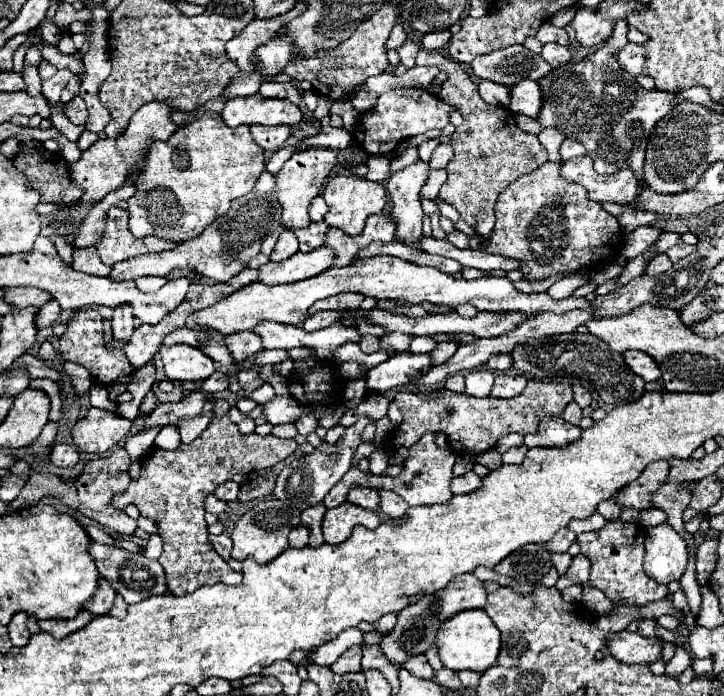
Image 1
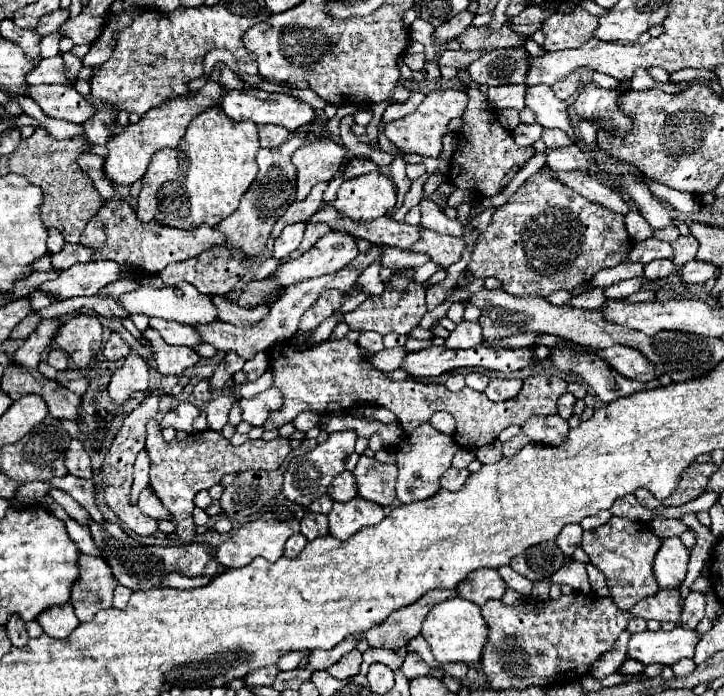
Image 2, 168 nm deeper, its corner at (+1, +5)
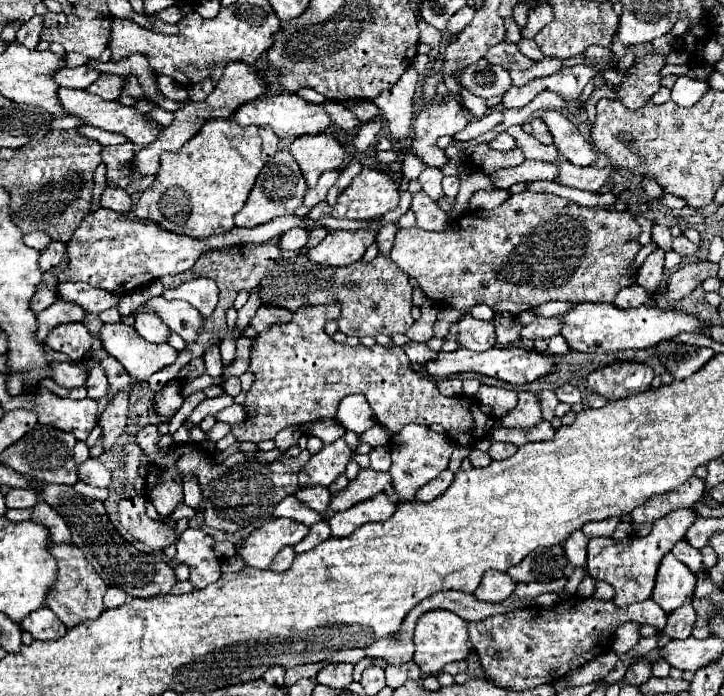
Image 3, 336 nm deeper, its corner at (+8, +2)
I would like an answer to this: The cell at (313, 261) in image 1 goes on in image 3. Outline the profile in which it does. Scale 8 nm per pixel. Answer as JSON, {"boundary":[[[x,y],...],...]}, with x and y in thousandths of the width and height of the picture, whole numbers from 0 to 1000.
{"boundary":[[[461,330],[428,359],[425,371],[448,382],[481,382],[494,376],[511,351],[519,345],[517,330]]]}

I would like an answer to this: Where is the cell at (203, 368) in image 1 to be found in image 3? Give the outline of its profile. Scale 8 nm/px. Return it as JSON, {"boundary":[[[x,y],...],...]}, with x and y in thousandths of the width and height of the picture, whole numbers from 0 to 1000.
{"boundary":[[[169,463],[144,466],[138,471],[138,486],[149,509],[155,509],[188,546],[204,546],[213,534],[243,517],[243,503],[235,494],[210,494]]]}

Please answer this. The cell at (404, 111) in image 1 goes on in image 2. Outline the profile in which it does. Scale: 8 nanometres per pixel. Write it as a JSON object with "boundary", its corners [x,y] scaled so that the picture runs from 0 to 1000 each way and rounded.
{"boundary":[[[617,128],[617,131],[595,131],[587,145],[562,168],[540,174],[529,182],[529,194],[543,203],[551,214],[559,220],[579,220],[579,223],[595,223],[604,226],[609,220],[609,200],[617,191],[617,180],[626,168],[637,168],[645,154],[645,136],[640,131]]]}

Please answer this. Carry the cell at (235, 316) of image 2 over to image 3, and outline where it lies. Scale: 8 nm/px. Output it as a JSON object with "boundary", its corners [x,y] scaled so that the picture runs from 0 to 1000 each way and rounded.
{"boundary":[[[287,399],[260,402],[260,405],[254,405],[251,411],[246,411],[240,417],[227,417],[224,425],[229,431],[254,431],[254,434],[260,434],[282,457],[293,451],[293,445],[298,443],[298,434],[301,434],[298,405],[293,405]]]}

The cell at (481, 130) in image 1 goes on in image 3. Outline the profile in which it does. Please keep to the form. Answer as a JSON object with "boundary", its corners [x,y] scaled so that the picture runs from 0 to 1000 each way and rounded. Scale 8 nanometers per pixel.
{"boundary":[[[663,207],[652,218],[649,230],[652,230],[655,239],[666,241],[669,250],[680,250],[680,247],[685,247],[691,241],[702,241],[702,239],[721,236],[724,233],[724,221],[715,213],[710,213],[704,218],[688,218],[688,216],[674,213],[674,207]]]}

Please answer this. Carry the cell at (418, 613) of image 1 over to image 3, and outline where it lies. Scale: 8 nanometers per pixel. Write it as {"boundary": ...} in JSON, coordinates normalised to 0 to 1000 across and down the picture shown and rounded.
{"boundary":[[[674,819],[674,825],[669,825],[663,842],[657,845],[655,856],[669,865],[693,865],[696,859],[702,859],[707,853],[710,845],[713,845],[713,836],[702,825]]]}

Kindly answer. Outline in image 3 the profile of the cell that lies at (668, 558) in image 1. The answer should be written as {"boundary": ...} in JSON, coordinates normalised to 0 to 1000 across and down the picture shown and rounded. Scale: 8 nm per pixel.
{"boundary":[[[925,793],[917,799],[912,810],[901,862],[920,882],[925,882],[928,876],[934,876],[959,856],[959,842],[961,842],[961,825]]]}

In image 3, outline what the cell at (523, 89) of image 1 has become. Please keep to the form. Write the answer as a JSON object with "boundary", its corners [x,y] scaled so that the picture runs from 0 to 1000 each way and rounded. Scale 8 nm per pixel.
{"boundary":[[[757,158],[749,164],[749,172],[757,178],[765,195],[765,210],[785,233],[804,241],[823,236],[826,218],[779,164],[768,158]]]}

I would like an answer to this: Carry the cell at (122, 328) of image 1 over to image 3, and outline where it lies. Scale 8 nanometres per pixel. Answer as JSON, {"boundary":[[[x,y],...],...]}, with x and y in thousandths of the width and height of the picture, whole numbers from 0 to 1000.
{"boundary":[[[130,526],[124,532],[122,549],[119,549],[119,560],[122,560],[122,572],[124,575],[138,575],[146,569],[149,560],[149,546],[144,543],[144,537],[138,537],[138,526]]]}

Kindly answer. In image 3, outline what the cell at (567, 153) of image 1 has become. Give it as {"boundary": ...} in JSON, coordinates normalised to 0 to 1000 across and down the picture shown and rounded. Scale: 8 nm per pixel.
{"boundary":[[[735,170],[732,172],[732,181],[735,181],[735,195],[749,204],[749,207],[762,207],[762,193],[757,187],[757,181],[749,175],[749,170]]]}

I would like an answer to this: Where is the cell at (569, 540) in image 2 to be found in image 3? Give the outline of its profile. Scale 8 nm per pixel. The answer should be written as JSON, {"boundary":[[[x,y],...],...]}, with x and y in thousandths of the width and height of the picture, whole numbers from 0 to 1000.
{"boundary":[[[804,761],[790,764],[785,779],[779,779],[779,793],[785,796],[787,810],[801,816],[809,816],[809,787],[812,787],[812,770]]]}

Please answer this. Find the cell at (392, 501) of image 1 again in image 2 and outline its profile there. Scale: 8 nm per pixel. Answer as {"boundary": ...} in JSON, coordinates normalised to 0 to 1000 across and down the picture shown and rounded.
{"boundary":[[[499,654],[490,671],[490,688],[496,697],[496,714],[515,720],[526,728],[540,728],[546,720],[546,688],[548,668],[529,668],[521,659]]]}

